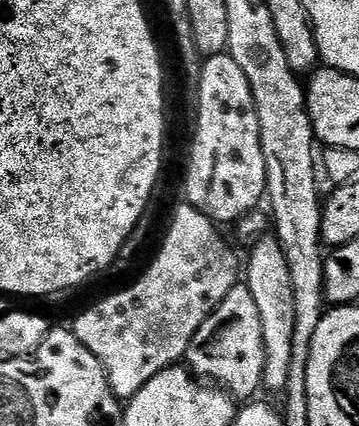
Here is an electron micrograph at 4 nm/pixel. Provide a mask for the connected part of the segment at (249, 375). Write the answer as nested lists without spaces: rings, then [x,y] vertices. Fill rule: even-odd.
[[[238,283],[228,292],[226,299],[222,299],[222,303],[218,303],[216,310],[204,320],[202,327],[198,327],[186,354],[187,368],[197,378],[208,383],[215,383],[233,398],[248,397],[244,399],[252,399],[259,394],[256,392],[261,392],[264,384],[265,361],[266,353],[262,343],[262,319],[258,319],[258,306],[254,304],[254,295],[250,295],[247,285]]]

